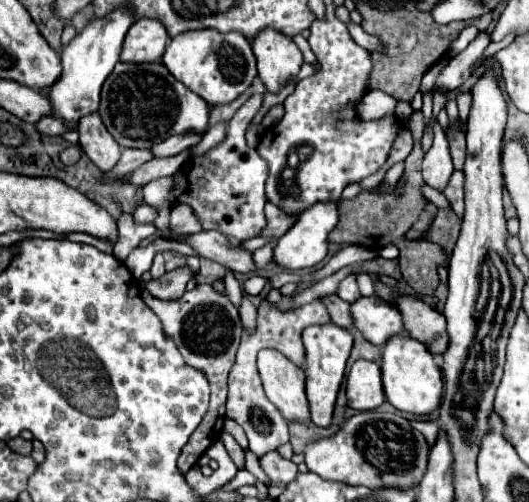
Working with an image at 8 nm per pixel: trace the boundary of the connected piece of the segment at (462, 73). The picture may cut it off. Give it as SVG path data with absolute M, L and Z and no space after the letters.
M481 31L469 45L465 51L461 51L459 55L451 57L449 65L443 69L443 73L439 75L439 79L435 81L435 87L443 87L447 91L455 91L459 89L467 77L471 75L471 67L477 63L477 59L485 53L489 45L489 35L487 31Z

